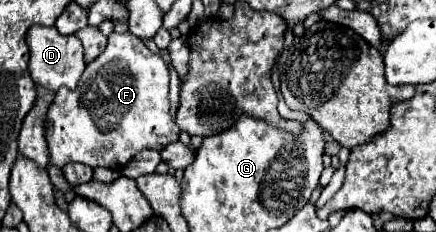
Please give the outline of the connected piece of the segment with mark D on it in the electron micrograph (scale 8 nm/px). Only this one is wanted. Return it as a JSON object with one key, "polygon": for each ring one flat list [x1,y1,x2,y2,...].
{"polygon":[[31,27,27,31,27,45,31,51,29,57,29,75,35,81,35,85,43,87,43,89,51,89,57,91,59,87,67,87,67,89,75,89,83,71,85,71,85,61,83,61,83,47,81,41,71,35,71,37,63,37,59,35,59,31,55,27]]}

